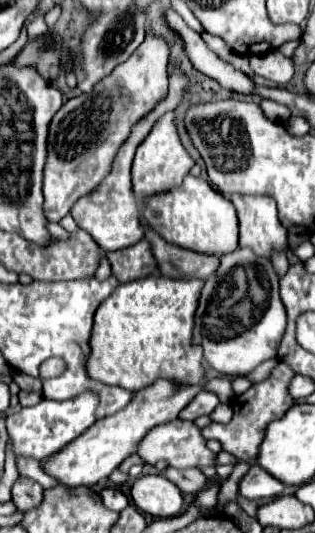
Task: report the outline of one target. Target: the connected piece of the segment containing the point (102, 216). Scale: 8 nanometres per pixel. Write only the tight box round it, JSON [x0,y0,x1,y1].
[71,67,189,251]

